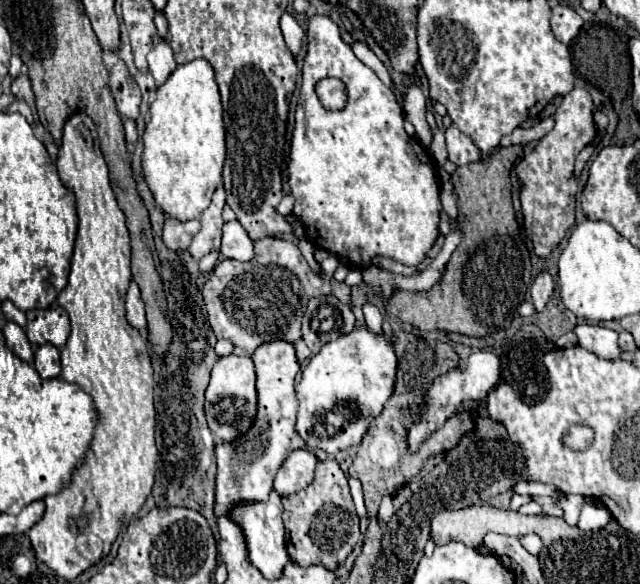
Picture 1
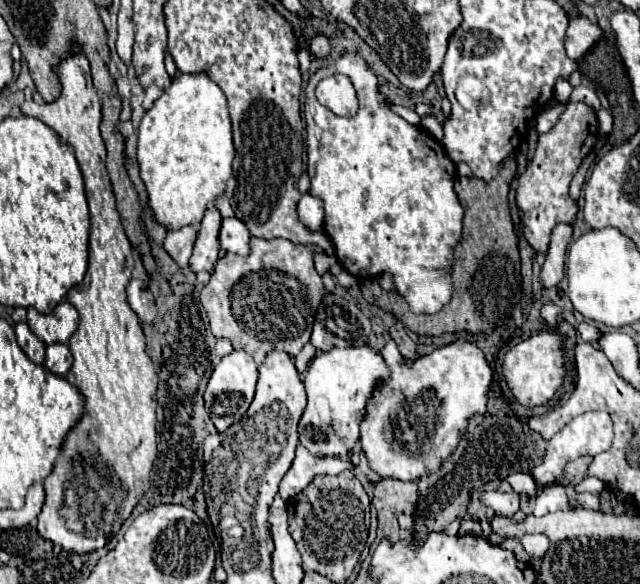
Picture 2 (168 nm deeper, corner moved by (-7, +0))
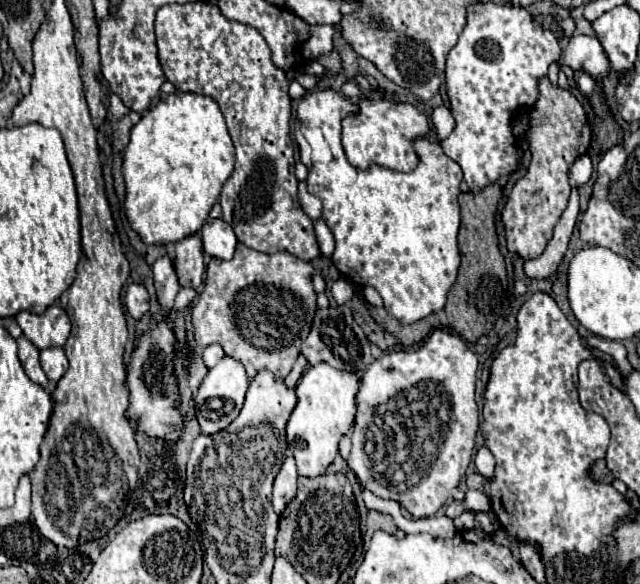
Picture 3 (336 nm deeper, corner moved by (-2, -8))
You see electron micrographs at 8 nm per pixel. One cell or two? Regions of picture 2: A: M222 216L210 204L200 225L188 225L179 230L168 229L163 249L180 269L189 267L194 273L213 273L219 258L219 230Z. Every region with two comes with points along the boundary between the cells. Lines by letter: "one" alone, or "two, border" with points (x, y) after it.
A: two, border (198, 225), (193, 246), (188, 266)

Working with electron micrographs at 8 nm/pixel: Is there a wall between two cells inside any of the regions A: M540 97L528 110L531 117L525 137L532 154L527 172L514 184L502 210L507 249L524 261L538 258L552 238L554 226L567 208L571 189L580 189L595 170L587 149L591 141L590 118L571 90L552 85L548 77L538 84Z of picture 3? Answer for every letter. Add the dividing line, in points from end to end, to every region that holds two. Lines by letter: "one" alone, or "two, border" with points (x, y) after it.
A: two, border (586, 155), (580, 155), (569, 167), (569, 184), (573, 188)

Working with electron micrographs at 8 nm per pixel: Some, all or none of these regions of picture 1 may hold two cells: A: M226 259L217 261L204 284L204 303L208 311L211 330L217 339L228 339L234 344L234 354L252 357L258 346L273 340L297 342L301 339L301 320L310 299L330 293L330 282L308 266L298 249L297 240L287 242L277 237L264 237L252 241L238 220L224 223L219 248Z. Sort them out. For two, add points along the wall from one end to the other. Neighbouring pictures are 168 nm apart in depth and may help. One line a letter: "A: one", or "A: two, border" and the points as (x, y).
A: two, border (254, 241), (254, 255), (248, 261), (240, 261), (230, 257), (226, 259)

